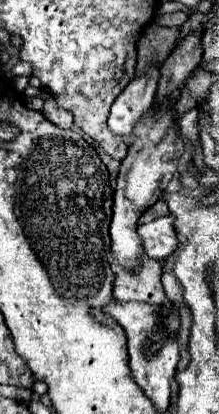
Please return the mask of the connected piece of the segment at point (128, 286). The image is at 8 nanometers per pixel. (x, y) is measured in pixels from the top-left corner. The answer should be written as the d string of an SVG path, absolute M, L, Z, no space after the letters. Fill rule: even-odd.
M143 255L141 269L131 275L125 269L113 269L113 297L119 301L169 301L161 287L161 261Z

